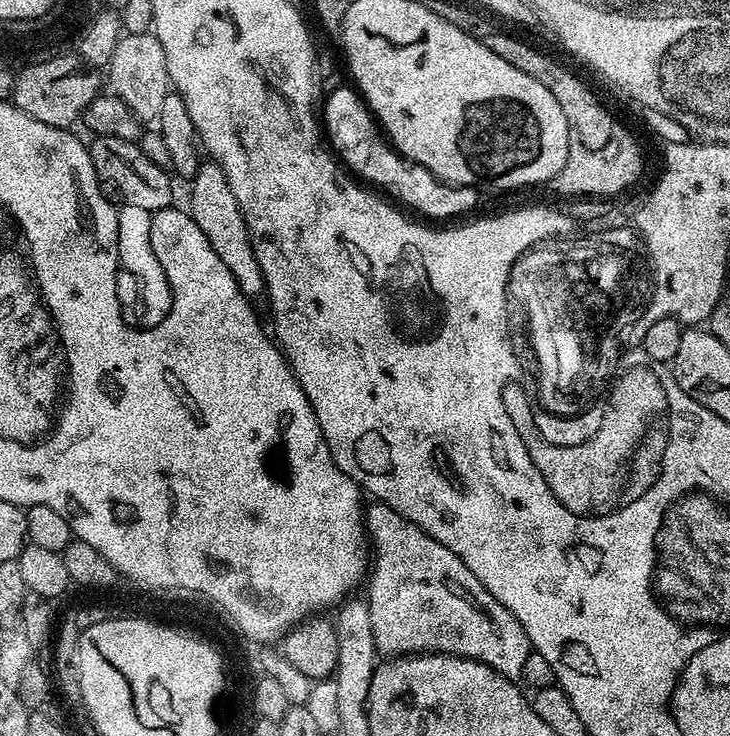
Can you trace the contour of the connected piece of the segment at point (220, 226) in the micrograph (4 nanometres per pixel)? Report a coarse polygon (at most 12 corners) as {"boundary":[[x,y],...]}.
{"boundary":[[201,163],[190,215],[249,298],[262,270],[219,164]]}

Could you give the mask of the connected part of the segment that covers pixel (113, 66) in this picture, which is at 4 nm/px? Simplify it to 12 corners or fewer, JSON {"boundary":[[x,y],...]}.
{"boundary":[[121,35],[106,65],[111,95],[141,122],[170,93],[155,35]]}

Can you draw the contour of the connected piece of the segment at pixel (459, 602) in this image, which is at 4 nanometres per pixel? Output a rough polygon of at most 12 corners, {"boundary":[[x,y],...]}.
{"boundary":[[379,502],[377,653],[465,656],[519,681],[522,622],[454,550]]}

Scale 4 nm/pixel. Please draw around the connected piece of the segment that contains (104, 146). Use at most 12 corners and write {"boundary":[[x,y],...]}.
{"boundary":[[98,136],[97,176],[130,207],[155,214],[173,203],[169,173],[139,143]]}

